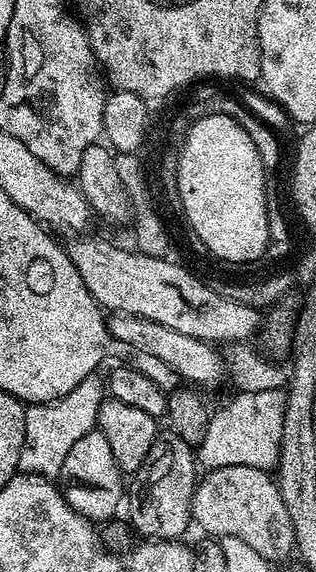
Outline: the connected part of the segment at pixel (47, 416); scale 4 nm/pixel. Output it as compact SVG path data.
M88 377L76 389L55 403L31 404L25 415L24 448L20 451L18 471L27 475L55 478L72 446L97 426L102 400L90 399L90 377Z

